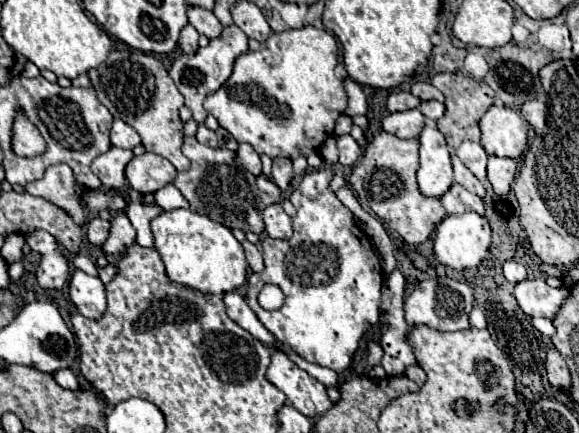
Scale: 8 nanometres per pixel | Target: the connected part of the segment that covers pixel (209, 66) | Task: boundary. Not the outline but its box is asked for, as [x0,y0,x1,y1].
[170,26,248,124]

